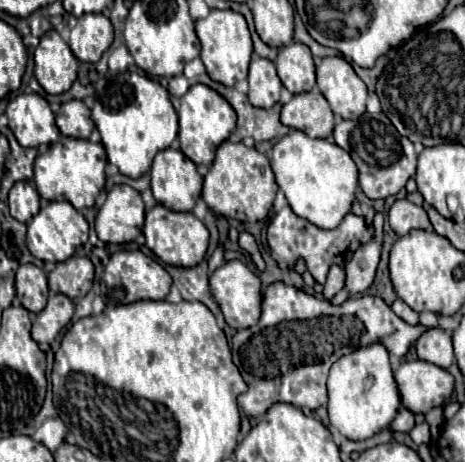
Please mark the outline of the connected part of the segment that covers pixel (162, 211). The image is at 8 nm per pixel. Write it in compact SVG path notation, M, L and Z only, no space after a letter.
M156 203L152 209L146 211L144 237L146 237L146 247L158 259L178 267L194 267L196 263L200 263L200 259L208 249L208 229L200 219L196 219L192 213L172 211L160 203Z

